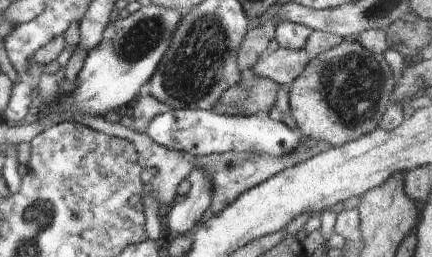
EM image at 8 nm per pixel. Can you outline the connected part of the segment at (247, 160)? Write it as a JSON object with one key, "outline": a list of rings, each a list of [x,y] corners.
{"outline":[[[301,136],[297,150],[293,150],[291,153],[281,154],[277,157],[259,152],[227,152],[195,158],[194,162],[195,168],[205,168],[212,177],[214,190],[212,191],[210,208],[212,213],[216,214],[248,189],[267,181],[270,177],[273,177],[284,169],[296,166],[311,159],[311,157],[318,153],[327,151],[329,148],[331,147],[326,141]]]}

